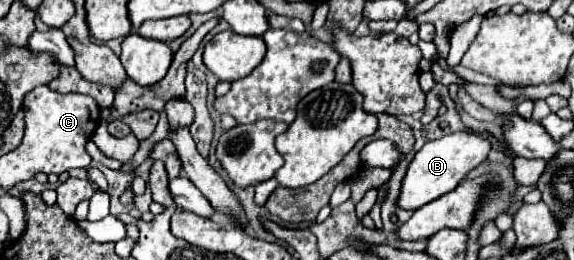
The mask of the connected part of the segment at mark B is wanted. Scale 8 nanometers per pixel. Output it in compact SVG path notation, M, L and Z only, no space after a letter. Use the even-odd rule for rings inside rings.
M451 133L445 135L437 141L429 141L421 147L421 151L415 153L413 161L407 167L407 173L401 181L401 193L397 197L397 205L401 209L409 209L415 211L423 205L427 205L429 201L453 191L471 169L475 169L481 161L487 159L487 153L491 149L489 139L475 135L475 133Z

